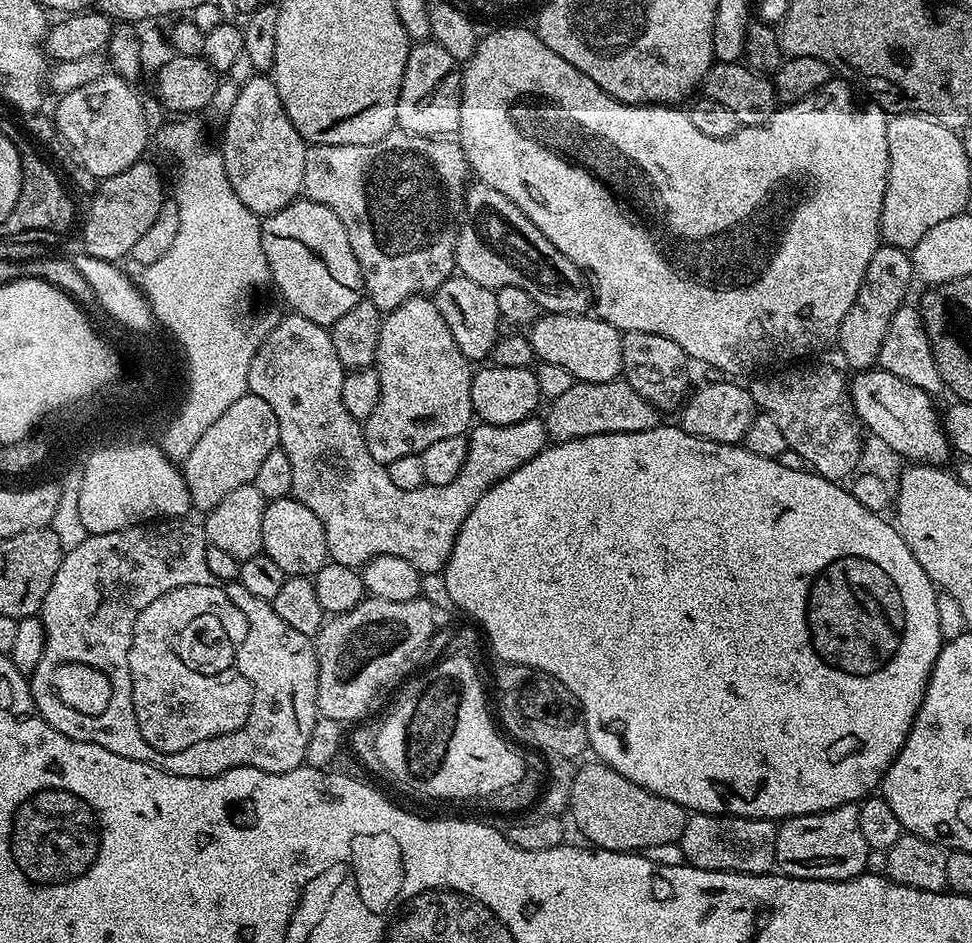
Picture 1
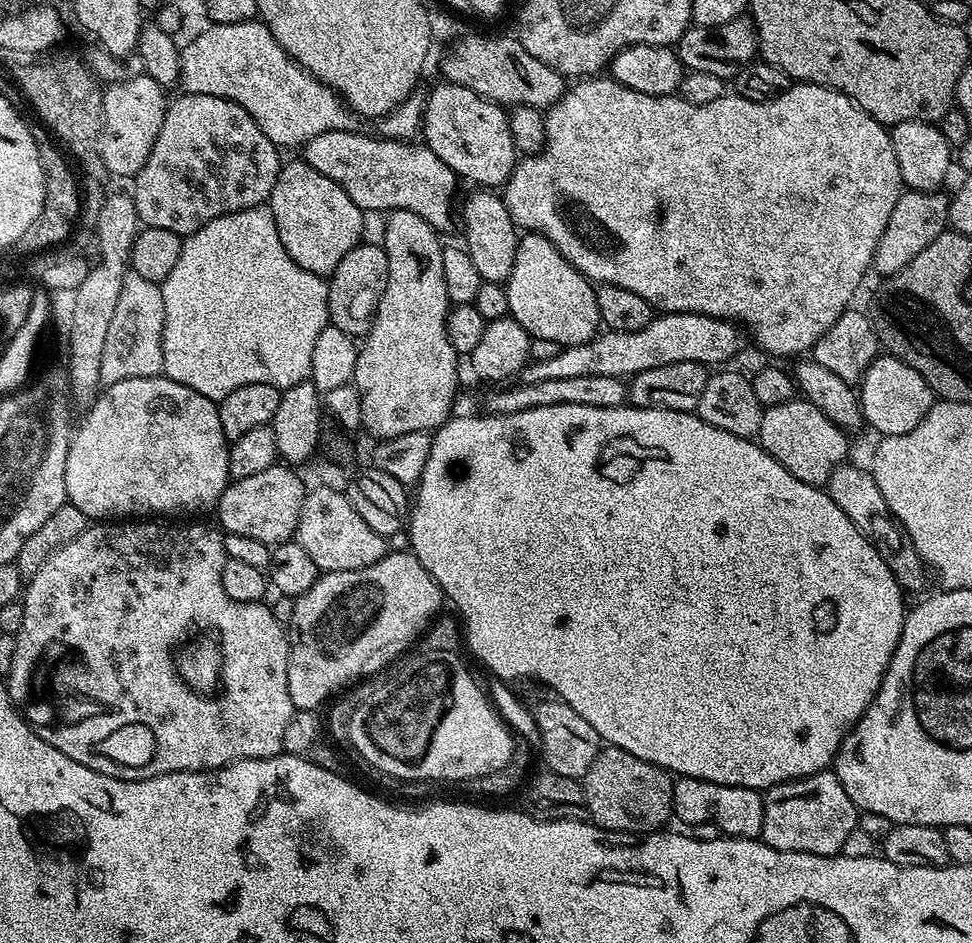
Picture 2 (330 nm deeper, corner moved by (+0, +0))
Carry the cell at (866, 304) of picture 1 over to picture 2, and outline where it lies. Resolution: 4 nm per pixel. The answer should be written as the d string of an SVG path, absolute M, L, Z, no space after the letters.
M911 190L901 191L898 202L894 202L894 211L890 213L890 222L886 222L886 230L882 230L882 238L878 238L878 250L874 250L872 268L880 275L887 278L898 274L902 266L914 262L934 238L938 238L949 227L948 206L950 203L943 191L935 192L913 192Z

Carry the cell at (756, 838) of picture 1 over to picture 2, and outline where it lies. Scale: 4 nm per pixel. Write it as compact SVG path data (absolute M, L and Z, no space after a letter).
M689 776L679 777L672 785L672 815L685 826L712 822L721 834L737 840L754 840L760 836L764 817L764 797L757 789L722 786Z

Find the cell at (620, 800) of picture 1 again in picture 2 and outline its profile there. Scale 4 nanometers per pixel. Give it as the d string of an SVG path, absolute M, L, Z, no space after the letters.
M601 747L600 753L596 755L590 766L590 770L586 770L582 783L584 785L584 801L588 807L591 823L597 824L600 828L605 828L607 832L647 834L663 829L667 825L664 823L673 819L673 777L664 769L654 766L650 762L642 762L642 758L634 758L634 754L630 754L621 748Z

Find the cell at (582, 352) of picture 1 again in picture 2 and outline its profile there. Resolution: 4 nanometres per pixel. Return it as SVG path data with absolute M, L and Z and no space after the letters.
M528 232L517 239L514 270L510 270L506 287L510 298L510 315L528 331L531 339L547 338L549 342L558 342L561 346L567 346L590 342L601 331L602 325L593 281L587 280L578 269L570 266L570 262L562 258L562 254L545 236Z

